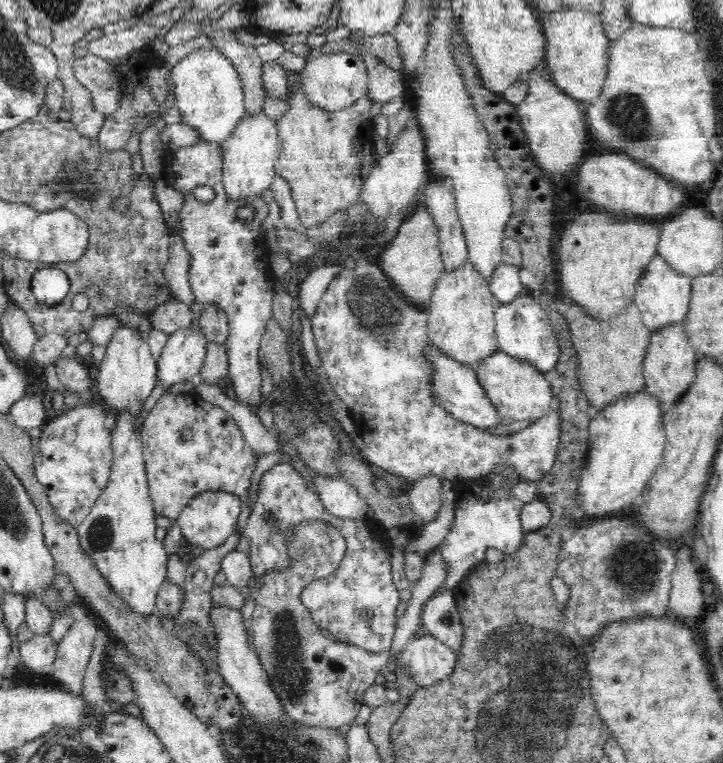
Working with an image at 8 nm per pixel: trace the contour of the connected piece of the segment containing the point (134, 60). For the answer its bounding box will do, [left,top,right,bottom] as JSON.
[96,45,176,156]

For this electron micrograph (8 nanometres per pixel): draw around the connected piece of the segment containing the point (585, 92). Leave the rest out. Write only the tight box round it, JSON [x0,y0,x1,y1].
[539,8,612,103]

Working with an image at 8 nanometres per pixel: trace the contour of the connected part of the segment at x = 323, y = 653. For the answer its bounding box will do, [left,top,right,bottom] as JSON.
[248,520,393,726]

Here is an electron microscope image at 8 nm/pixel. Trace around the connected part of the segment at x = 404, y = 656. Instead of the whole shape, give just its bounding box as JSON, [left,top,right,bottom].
[396,633,457,690]

